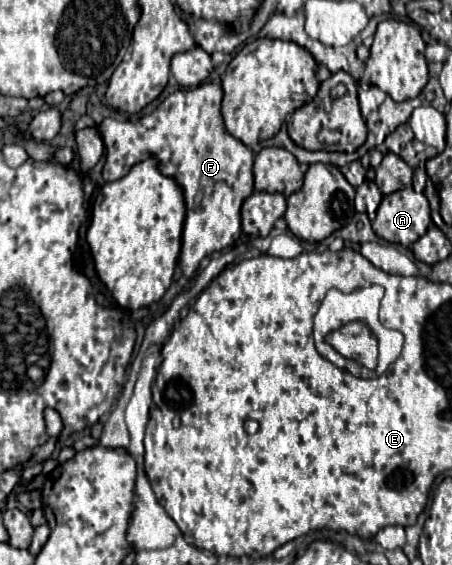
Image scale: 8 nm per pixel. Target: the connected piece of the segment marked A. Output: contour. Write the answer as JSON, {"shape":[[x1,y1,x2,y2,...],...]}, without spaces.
{"shape":[[406,186,382,198,372,228,378,238,408,248,426,234,430,222,426,196,414,192,412,186]]}

